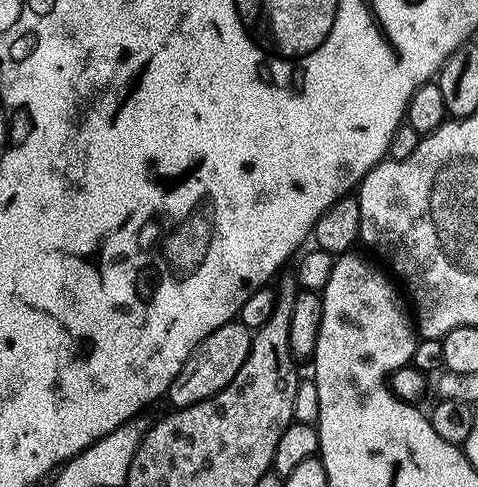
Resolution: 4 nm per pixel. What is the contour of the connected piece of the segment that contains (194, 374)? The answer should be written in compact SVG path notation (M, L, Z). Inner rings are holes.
M238 320L221 324L217 332L209 332L209 336L205 336L205 340L197 344L189 360L185 360L181 372L177 372L173 384L168 388L166 397L171 398L170 405L175 408L192 406L201 400L209 400L209 396L221 392L221 388L225 388L225 384L229 384L233 376L237 376L241 364L245 364L245 356L249 356L252 333L244 322Z

